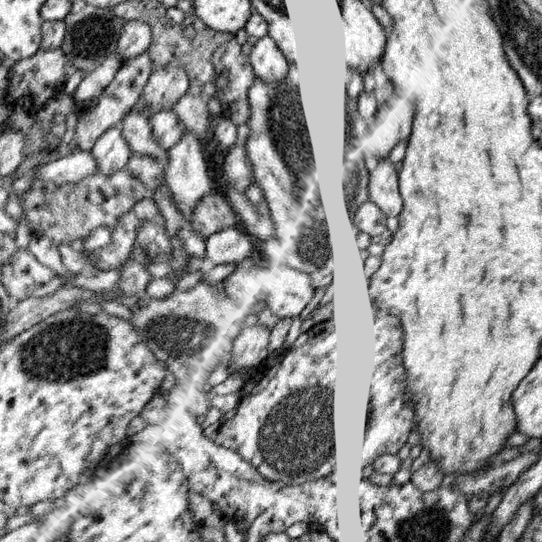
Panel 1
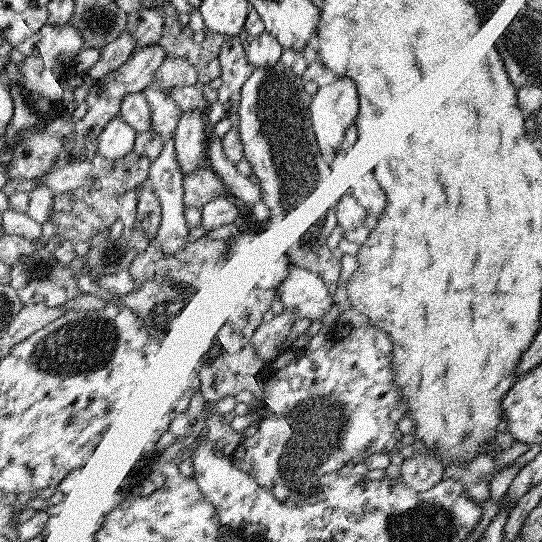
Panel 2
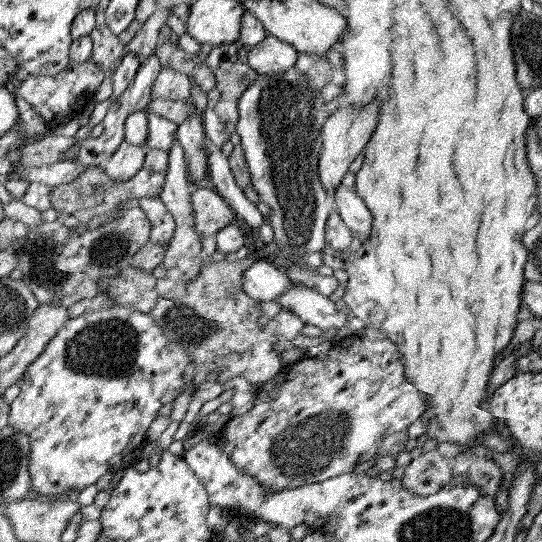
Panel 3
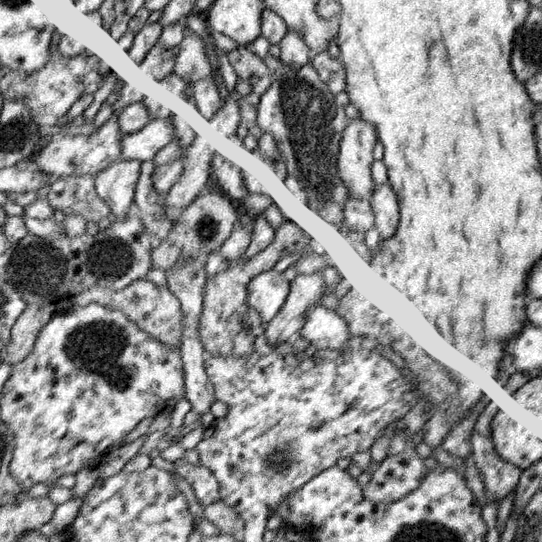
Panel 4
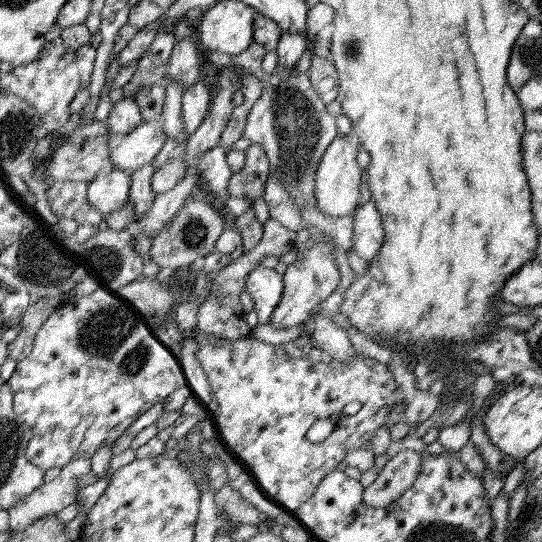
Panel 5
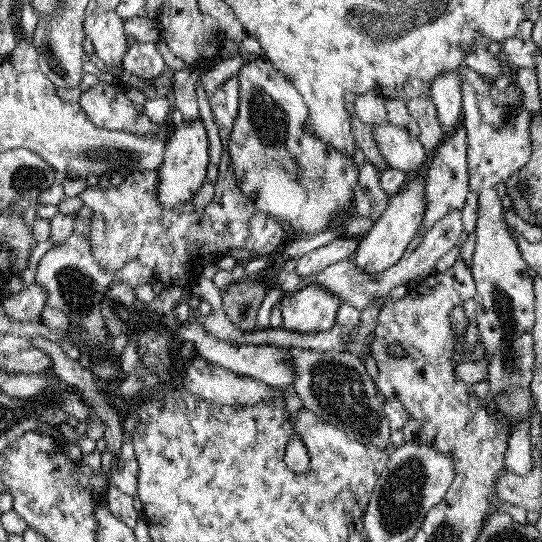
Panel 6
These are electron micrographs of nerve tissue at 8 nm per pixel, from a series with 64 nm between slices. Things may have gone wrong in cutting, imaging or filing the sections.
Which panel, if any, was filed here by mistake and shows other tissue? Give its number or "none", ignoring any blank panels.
6

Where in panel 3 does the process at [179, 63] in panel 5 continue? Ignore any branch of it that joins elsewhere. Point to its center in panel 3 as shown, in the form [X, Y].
[170, 86]

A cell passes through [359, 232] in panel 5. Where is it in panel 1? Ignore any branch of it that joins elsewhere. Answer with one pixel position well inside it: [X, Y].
[383, 187]

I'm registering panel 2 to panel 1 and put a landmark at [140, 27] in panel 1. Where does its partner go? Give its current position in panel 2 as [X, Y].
[151, 23]

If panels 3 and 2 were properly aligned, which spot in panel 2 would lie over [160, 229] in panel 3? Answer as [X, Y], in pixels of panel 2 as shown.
[146, 211]

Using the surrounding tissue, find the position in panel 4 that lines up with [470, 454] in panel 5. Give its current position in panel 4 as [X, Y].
[470, 461]

